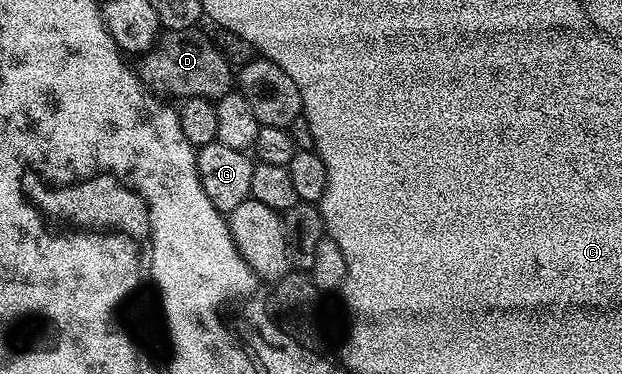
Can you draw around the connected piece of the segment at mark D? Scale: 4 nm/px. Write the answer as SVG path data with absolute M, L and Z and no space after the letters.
M167 31L154 49L142 58L144 85L156 94L172 93L175 99L210 97L218 99L233 89L233 66L210 36L200 31Z

